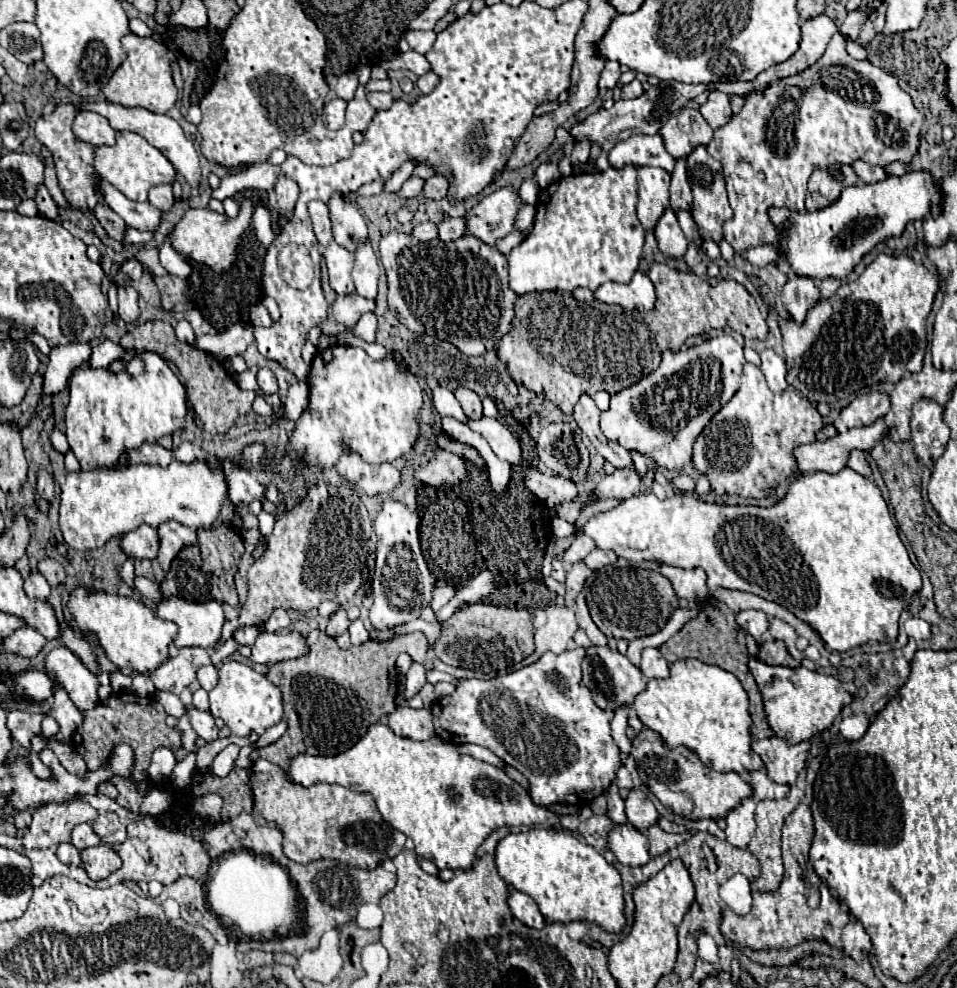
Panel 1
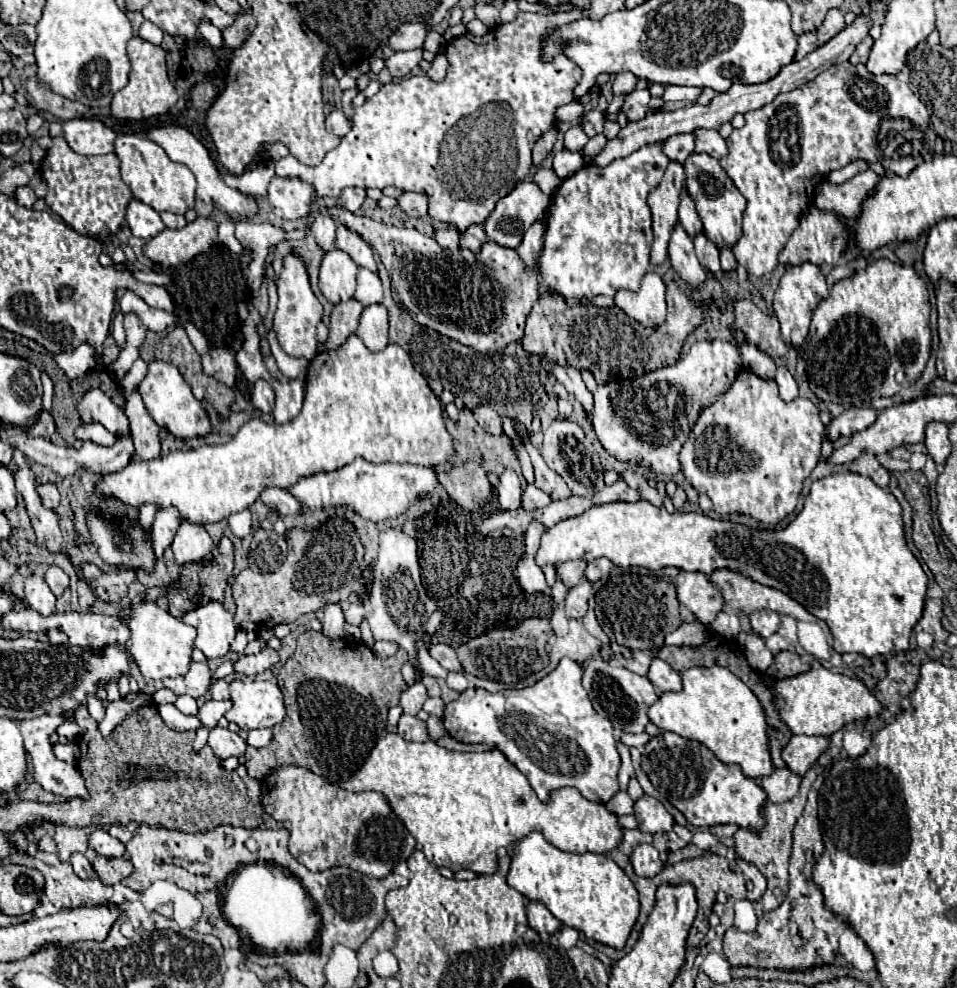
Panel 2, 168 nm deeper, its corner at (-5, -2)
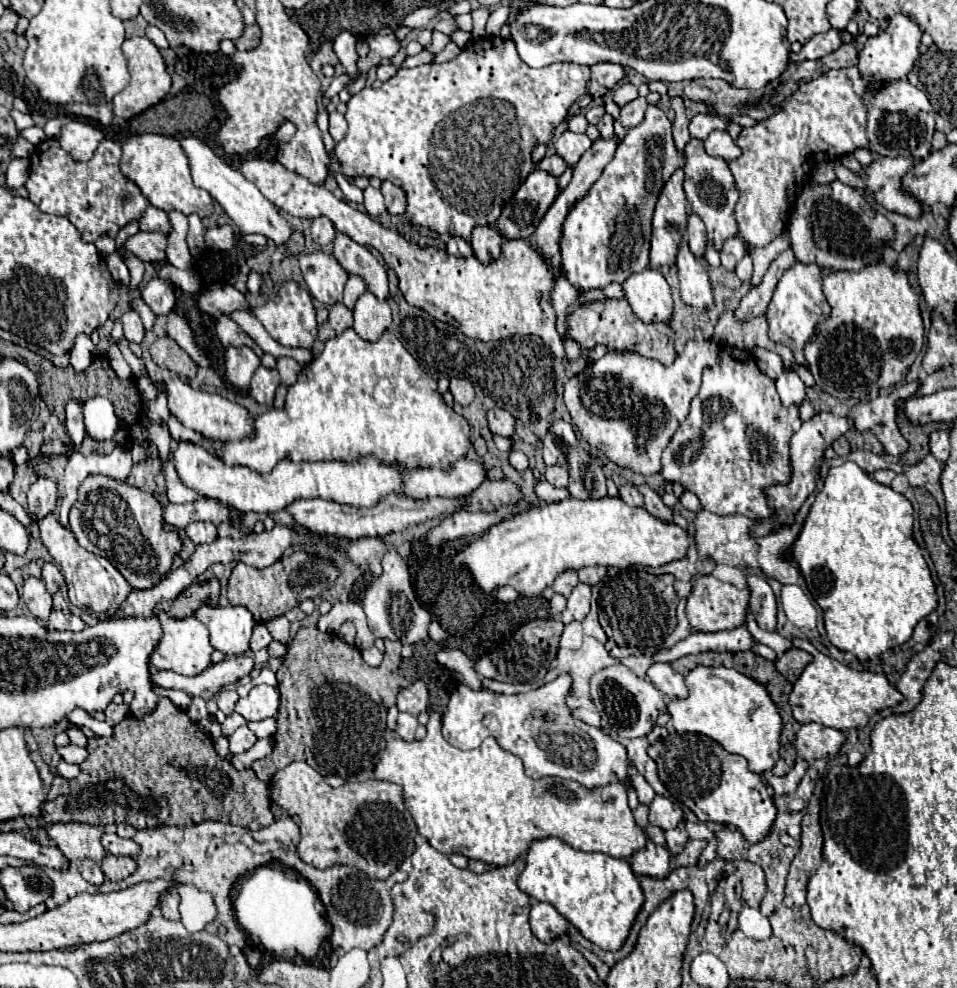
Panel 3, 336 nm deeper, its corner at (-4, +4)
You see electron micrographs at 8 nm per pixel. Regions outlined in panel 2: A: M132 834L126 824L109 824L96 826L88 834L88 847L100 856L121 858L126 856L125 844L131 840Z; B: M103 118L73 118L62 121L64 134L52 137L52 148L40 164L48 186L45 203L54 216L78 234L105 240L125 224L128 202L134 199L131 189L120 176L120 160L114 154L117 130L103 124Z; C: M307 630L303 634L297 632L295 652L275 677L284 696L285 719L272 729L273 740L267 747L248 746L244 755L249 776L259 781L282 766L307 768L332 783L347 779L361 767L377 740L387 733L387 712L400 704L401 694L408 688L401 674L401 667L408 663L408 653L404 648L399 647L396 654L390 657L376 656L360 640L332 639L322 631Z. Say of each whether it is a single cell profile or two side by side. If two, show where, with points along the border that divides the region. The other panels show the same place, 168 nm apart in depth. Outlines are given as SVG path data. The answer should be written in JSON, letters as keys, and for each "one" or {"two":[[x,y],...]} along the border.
{"A":{"two":[[103,826],[109,834],[116,837],[124,845]]},"B":{"two":[[63,135],[65,141],[78,153],[113,153]]},"C":"one"}

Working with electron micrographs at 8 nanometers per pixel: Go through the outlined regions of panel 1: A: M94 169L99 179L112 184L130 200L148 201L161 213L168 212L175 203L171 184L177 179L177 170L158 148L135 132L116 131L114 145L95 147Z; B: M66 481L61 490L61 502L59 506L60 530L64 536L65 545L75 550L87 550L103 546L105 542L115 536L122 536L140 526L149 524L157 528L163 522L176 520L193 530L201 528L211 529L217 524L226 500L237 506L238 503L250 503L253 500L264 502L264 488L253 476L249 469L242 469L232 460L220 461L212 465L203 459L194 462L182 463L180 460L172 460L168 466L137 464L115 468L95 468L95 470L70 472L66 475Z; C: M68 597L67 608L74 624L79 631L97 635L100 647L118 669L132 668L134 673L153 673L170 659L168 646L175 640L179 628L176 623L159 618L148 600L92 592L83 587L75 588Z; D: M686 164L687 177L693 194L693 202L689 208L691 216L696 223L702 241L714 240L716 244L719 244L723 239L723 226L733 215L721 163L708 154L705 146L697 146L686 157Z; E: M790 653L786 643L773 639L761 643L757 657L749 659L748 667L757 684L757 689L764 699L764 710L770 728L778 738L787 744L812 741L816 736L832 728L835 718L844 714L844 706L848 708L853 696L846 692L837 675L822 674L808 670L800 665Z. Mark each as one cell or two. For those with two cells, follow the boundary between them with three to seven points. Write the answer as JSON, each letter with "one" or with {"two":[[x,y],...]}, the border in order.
{"A":{"two":[[170,185],[165,183],[155,185],[148,192],[148,200]]},"B":{"two":[[223,462],[222,467],[226,473],[226,494],[229,499]]},"C":"one","D":"one","E":{"two":[[757,656],[769,665],[800,666]]}}

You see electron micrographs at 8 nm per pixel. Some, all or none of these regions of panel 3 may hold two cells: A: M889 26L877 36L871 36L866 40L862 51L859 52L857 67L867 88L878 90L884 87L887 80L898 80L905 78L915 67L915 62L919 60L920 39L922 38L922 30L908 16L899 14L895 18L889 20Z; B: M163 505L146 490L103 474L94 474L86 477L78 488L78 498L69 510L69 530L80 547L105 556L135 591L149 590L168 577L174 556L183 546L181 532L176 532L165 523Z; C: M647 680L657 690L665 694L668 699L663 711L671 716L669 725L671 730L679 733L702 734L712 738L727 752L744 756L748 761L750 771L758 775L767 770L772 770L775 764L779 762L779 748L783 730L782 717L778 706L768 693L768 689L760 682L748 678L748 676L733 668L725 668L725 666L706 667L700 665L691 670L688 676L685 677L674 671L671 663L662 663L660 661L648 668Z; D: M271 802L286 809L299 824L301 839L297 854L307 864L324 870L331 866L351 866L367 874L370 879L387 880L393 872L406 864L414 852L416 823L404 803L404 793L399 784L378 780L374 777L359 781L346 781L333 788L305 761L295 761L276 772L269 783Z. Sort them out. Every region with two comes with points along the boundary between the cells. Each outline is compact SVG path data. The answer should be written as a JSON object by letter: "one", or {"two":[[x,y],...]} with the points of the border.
{"A":"one","B":"one","C":{"two":[[685,677],[684,682],[688,694],[684,698],[671,698],[668,700]]},"D":"one"}

